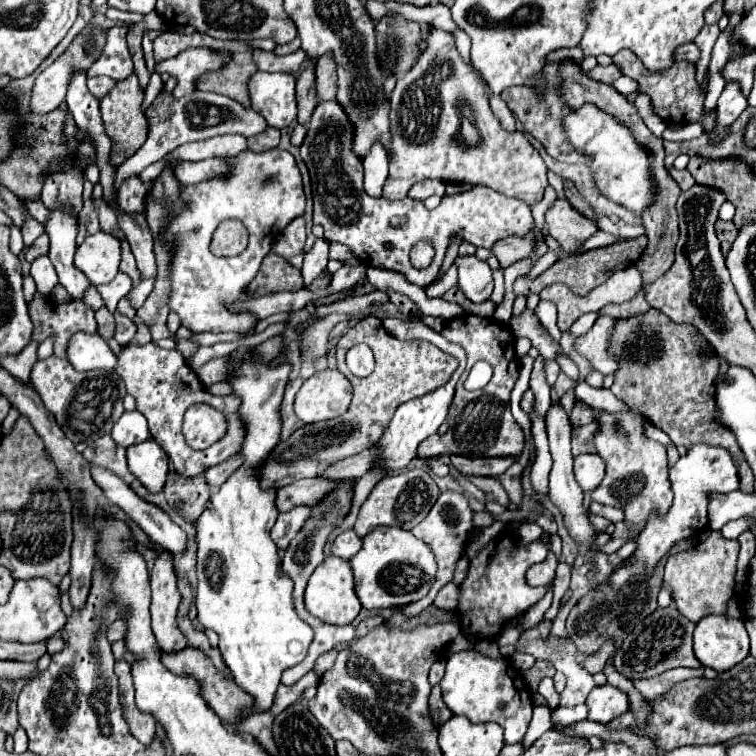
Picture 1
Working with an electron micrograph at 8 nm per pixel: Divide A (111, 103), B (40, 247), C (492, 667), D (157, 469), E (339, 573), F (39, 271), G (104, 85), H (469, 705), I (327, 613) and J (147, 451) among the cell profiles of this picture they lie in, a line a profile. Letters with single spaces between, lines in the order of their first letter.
A
B
C H
D J
E I
F
G

